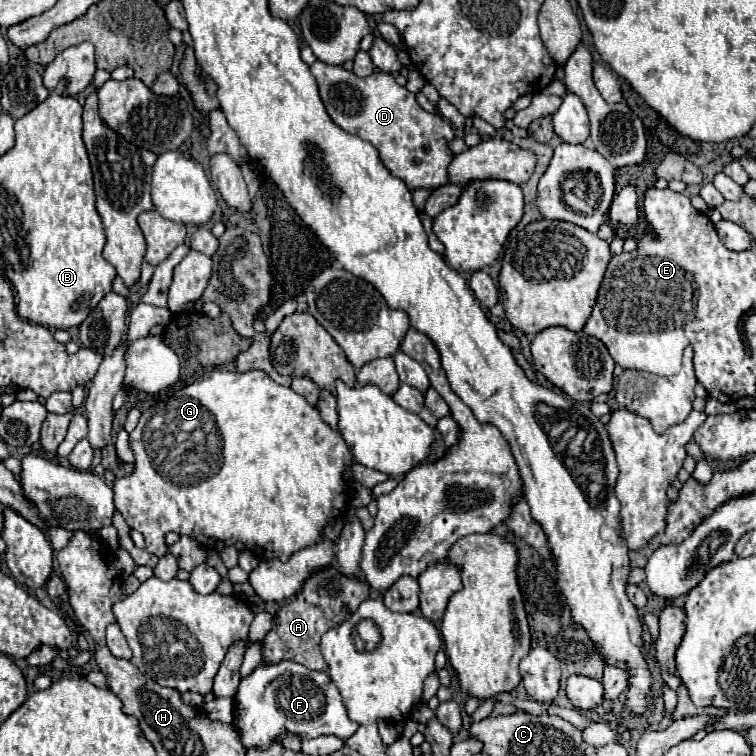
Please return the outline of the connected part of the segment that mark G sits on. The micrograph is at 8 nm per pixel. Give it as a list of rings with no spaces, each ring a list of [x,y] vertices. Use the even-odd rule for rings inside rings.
[[[221,367],[212,368],[209,374],[197,379],[197,382],[191,382],[189,386],[181,388],[179,392],[175,392],[169,400],[149,408],[145,414],[141,414],[137,428],[129,434],[131,440],[131,448],[135,454],[135,468],[129,476],[123,478],[115,478],[113,482],[113,492],[115,494],[115,508],[123,514],[123,518],[127,520],[127,524],[141,532],[147,544],[147,552],[155,554],[155,556],[163,556],[167,552],[167,544],[165,544],[165,534],[167,532],[177,532],[177,534],[185,534],[195,538],[199,544],[203,544],[209,550],[217,550],[221,552],[227,546],[233,546],[235,542],[243,542],[245,548],[253,550],[253,554],[259,560],[271,560],[271,558],[279,558],[281,562],[285,562],[293,552],[307,548],[311,544],[315,544],[321,538],[321,530],[325,528],[329,518],[339,518],[347,512],[347,482],[343,480],[343,470],[347,464],[351,464],[351,452],[345,444],[345,440],[333,432],[319,416],[319,410],[309,406],[307,400],[303,396],[299,396],[297,392],[293,392],[291,388],[285,388],[277,382],[273,382],[265,372],[261,370],[251,370],[251,372],[233,372],[233,370],[225,370]],[[195,440],[205,440],[203,446]],[[217,440],[221,440],[221,456],[219,456],[219,466],[217,466]]]

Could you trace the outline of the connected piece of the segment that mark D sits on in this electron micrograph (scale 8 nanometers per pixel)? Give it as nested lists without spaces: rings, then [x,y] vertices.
[[[319,60],[311,66],[311,74],[317,80],[319,96],[331,120],[345,132],[371,142],[391,176],[401,178],[409,190],[437,188],[447,182],[447,166],[453,158],[449,150],[449,142],[453,140],[451,124],[439,114],[425,112],[421,106],[419,116],[415,116],[415,94],[399,86],[391,74],[375,72],[367,78],[357,78],[343,66],[321,64]]]

